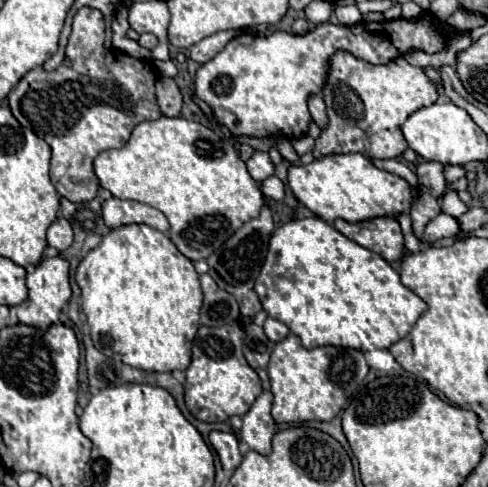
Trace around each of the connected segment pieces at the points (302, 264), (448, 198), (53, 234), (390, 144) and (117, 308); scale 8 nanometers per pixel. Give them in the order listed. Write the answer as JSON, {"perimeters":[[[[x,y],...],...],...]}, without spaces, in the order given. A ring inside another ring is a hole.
{"perimeters":[[[[316,216],[290,220],[272,232],[268,254],[260,268],[260,276],[256,278],[254,290],[268,316],[286,324],[290,332],[302,340],[304,348],[356,348],[364,352],[365,358],[366,352],[388,350],[390,344],[404,338],[428,308],[422,298],[400,282],[398,272],[382,256],[348,240],[334,226]]],[[[448,190],[442,198],[440,198],[440,208],[442,208],[442,212],[446,212],[446,214],[450,214],[450,216],[454,216],[454,218],[460,218],[468,208],[466,208],[466,204],[458,198],[458,194],[454,192],[454,190]]],[[[60,216],[60,218],[48,228],[46,240],[48,240],[48,246],[56,248],[58,252],[70,248],[70,244],[72,244],[72,228],[70,228],[68,220],[64,220],[64,218]]],[[[336,50],[328,62],[328,76],[322,88],[322,96],[326,102],[328,126],[320,130],[320,136],[316,138],[316,146],[312,150],[316,158],[332,152],[360,152],[368,154],[370,158],[400,158],[408,148],[400,132],[402,122],[414,110],[434,104],[438,92],[430,78],[420,68],[408,64],[402,56],[390,60],[384,66],[376,66],[352,56],[346,50]],[[358,130],[366,134],[366,142],[364,138],[360,142],[358,134],[348,134]]],[[[128,224],[110,230],[100,246],[90,250],[78,264],[76,284],[82,290],[82,310],[90,326],[92,342],[100,352],[106,356],[120,354],[124,364],[150,372],[186,370],[190,366],[190,348],[198,330],[202,290],[194,264],[180,254],[166,234],[146,224]]]]}

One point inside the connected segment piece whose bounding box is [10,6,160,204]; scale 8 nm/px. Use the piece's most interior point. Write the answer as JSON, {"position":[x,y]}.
{"position":[91,102]}

